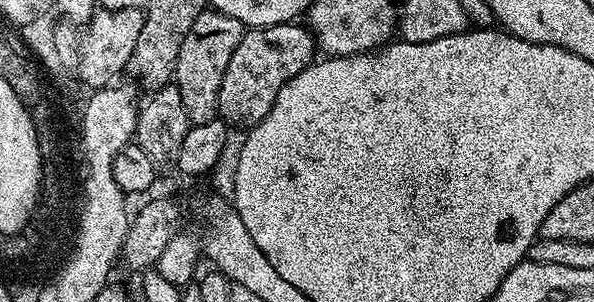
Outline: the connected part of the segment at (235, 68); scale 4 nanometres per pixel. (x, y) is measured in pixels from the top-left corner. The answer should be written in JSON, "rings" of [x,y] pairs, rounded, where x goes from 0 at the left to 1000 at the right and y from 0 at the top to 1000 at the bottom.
{"rings":[[[508,76],[443,83],[416,93],[409,106],[404,142],[397,142],[397,169],[391,169],[391,195],[384,195],[377,275],[370,275],[367,387],[382,417],[394,424],[396,414],[406,434],[419,434],[438,411],[444,381],[458,368],[458,341],[465,341],[471,288],[478,288],[485,262],[505,248],[505,235],[530,199],[529,116],[513,79],[502,79]]]}

